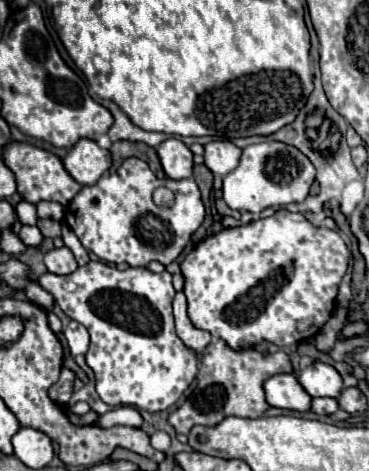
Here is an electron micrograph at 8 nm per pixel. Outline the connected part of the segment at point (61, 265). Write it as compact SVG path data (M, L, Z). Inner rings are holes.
M60 247L60 249L52 249L44 255L44 265L50 273L56 273L56 275L68 275L72 271L76 271L76 259L72 255L72 251L68 247Z

